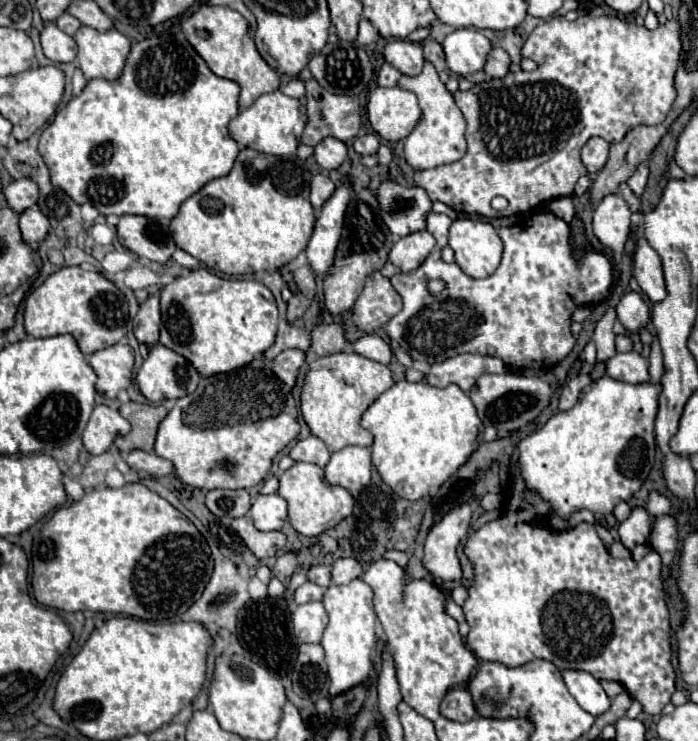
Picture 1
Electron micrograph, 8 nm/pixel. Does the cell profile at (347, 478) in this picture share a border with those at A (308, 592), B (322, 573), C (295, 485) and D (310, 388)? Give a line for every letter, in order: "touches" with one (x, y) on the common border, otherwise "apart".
A: apart
B: apart
C: touches (336, 485)
D: touches (350, 445)

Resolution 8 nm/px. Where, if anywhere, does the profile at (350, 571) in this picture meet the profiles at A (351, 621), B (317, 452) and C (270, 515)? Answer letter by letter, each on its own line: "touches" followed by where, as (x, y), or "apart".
A: touches (347, 583)
B: apart
C: apart

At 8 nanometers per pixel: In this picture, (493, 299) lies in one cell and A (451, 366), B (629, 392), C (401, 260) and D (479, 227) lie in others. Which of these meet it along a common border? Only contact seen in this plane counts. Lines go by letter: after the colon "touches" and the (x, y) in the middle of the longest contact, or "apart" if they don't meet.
A: touches (472, 353)
B: apart
C: touches (427, 255)
D: touches (493, 271)

